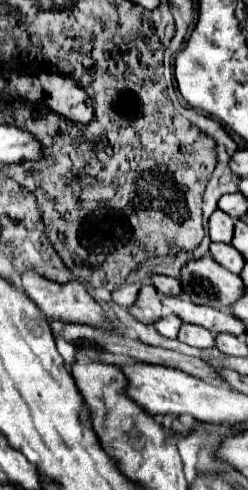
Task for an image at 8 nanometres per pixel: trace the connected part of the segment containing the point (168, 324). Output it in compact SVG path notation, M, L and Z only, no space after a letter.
M167 314L167 316L163 316L163 318L155 324L155 328L157 328L163 336L167 336L167 338L177 338L181 324L183 324L181 318L177 318L175 314Z

